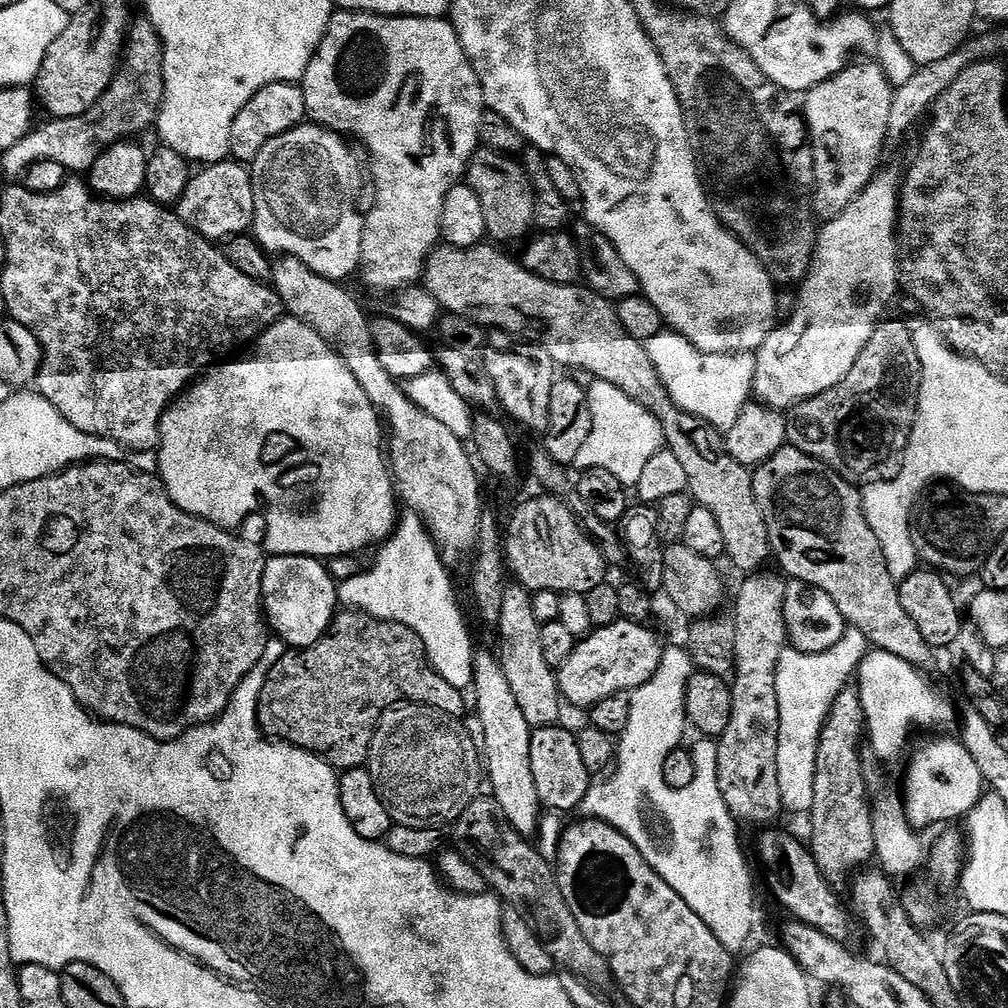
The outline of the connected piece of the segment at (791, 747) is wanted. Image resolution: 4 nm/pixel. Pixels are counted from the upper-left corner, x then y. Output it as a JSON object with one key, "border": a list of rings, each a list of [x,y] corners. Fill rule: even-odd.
{"border":[[[853,628],[845,629],[843,638],[839,639],[835,643],[834,647],[831,647],[830,650],[820,652],[817,655],[808,655],[805,652],[800,652],[793,648],[785,649],[783,654],[781,654],[776,667],[775,672],[775,694],[778,696],[778,706],[779,706],[779,740],[778,740],[778,755],[775,759],[776,765],[778,766],[778,784],[779,784],[779,796],[780,796],[780,805],[788,813],[788,811],[794,814],[808,814],[811,810],[812,801],[814,799],[814,776],[816,768],[816,758],[817,758],[817,748],[818,742],[820,741],[821,731],[824,728],[825,722],[828,720],[829,711],[832,708],[834,702],[837,700],[838,694],[841,692],[844,687],[847,687],[847,684],[851,681],[849,680],[850,676],[852,677],[857,673],[857,670],[860,667],[861,661],[864,660],[865,655],[870,650],[870,645],[865,635],[861,631],[858,631]]]}

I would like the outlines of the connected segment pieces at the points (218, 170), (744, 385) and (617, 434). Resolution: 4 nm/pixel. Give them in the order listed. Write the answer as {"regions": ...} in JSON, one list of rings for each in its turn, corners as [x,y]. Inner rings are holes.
{"regions":[[[[240,162],[209,164],[189,179],[174,211],[187,228],[208,242],[227,241],[233,236],[242,236],[250,228],[252,206],[252,178],[249,169]]],[[[662,330],[654,338],[650,338],[646,341],[646,347],[661,384],[677,407],[703,420],[705,425],[713,429],[727,430],[734,426],[735,419],[753,395],[752,383],[756,366],[749,353],[711,356],[695,348],[679,332],[671,330]]],[[[595,381],[587,387],[585,409],[588,429],[582,448],[575,456],[575,467],[580,470],[604,469],[612,474],[626,490],[633,489],[641,478],[646,463],[663,449],[662,437],[651,412],[629,398],[616,385]]]]}

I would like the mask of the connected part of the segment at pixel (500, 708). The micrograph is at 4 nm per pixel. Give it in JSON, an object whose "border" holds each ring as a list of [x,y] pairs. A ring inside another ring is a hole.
{"border":[[[477,655],[472,662],[472,683],[476,692],[476,712],[480,715],[480,728],[484,731],[484,744],[482,740],[482,760],[486,765],[486,780],[492,783],[491,799],[500,807],[503,819],[510,822],[510,826],[523,838],[532,838],[537,835],[542,823],[542,805],[538,798],[538,786],[534,786],[534,770],[530,770],[530,738],[533,728],[522,718],[522,710],[506,682],[506,674],[502,670],[499,659],[495,655]]]}

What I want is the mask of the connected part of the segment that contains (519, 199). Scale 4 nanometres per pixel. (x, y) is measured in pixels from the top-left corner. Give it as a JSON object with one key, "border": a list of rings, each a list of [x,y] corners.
{"border":[[[478,150],[468,162],[466,169],[466,183],[472,187],[474,194],[478,196],[478,202],[482,204],[482,218],[484,219],[485,233],[497,245],[505,246],[511,240],[523,241],[533,231],[532,219],[534,218],[533,194],[529,173],[520,164],[515,164],[513,157],[508,154],[501,154],[491,150]]]}

